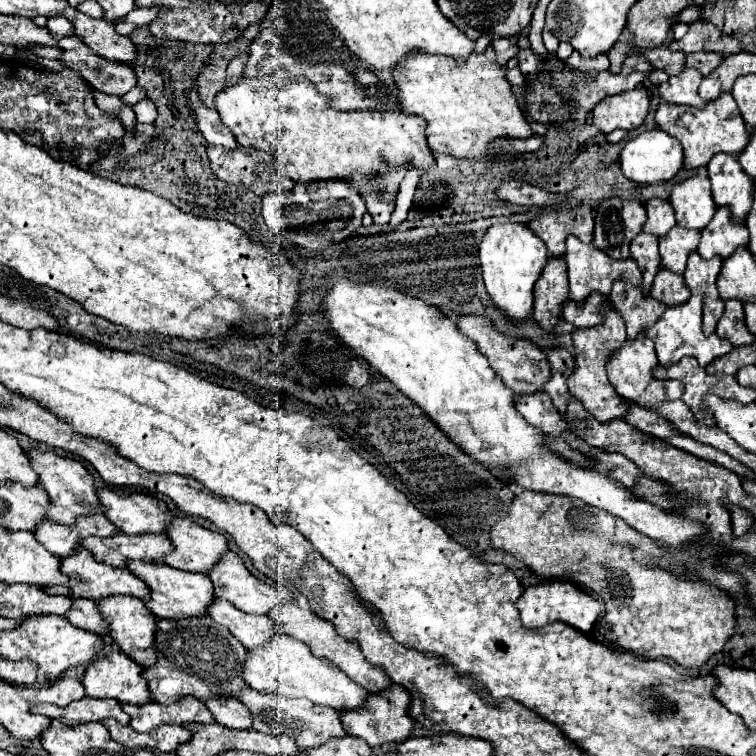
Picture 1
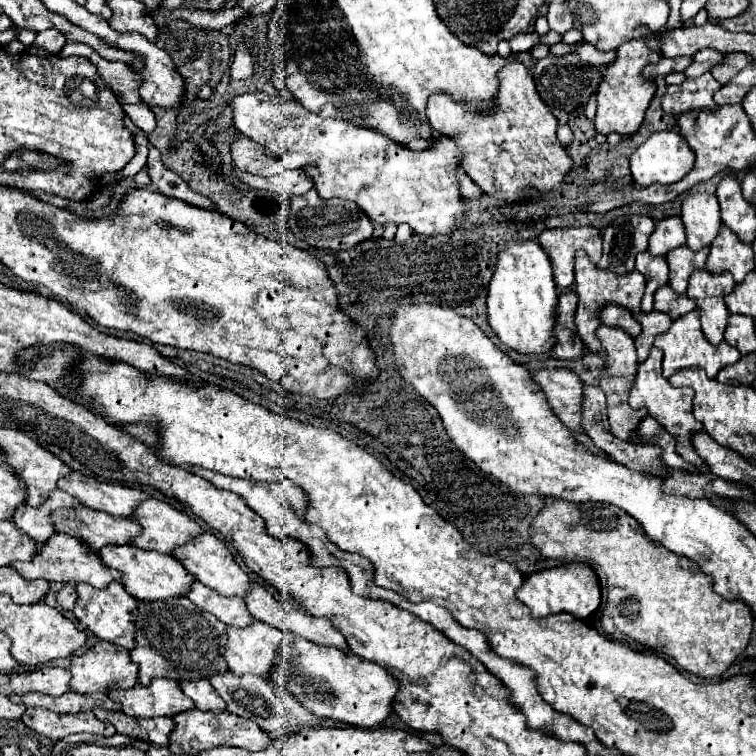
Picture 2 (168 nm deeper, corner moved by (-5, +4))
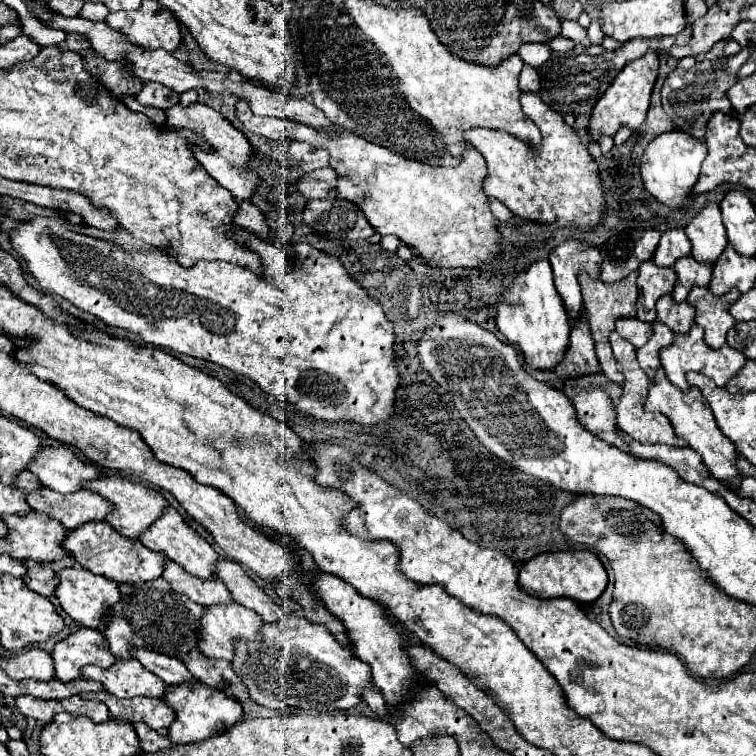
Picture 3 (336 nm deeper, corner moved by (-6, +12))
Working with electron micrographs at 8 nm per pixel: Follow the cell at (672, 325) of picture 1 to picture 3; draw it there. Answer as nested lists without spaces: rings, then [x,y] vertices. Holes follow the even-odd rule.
[[[692,326],[692,330],[684,336],[674,336],[674,344],[664,348],[660,352],[660,360],[662,360],[662,368],[666,372],[666,376],[670,378],[672,384],[676,384],[678,388],[682,388],[682,392],[690,390],[690,384],[686,382],[686,372],[702,372],[704,376],[710,376],[720,388],[726,386],[726,380],[730,380],[730,376],[736,376],[740,372],[740,368],[746,364],[746,356],[742,356],[742,352],[722,346],[720,350],[710,348],[704,338],[702,338],[702,328],[700,326]]]

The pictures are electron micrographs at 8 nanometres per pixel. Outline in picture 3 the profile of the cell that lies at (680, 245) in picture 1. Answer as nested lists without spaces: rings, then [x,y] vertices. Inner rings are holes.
[[[692,256],[678,260],[678,264],[674,266],[678,280],[676,280],[676,288],[672,292],[672,298],[676,302],[684,302],[690,288],[694,288],[694,284],[698,284],[700,288],[708,288],[710,286],[710,276],[712,276],[712,268],[708,268],[706,264],[698,264]]]

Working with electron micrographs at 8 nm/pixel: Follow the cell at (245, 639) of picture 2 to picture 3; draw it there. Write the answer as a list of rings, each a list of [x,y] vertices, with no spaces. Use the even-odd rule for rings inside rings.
[[[236,602],[230,604],[212,604],[206,606],[206,614],[202,614],[202,644],[200,652],[208,658],[234,658],[234,640],[258,640],[258,628],[262,628],[262,620],[258,614],[242,608]]]

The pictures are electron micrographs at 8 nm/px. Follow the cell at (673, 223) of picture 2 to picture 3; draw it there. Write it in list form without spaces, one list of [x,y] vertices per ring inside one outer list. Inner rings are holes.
[[[682,228],[664,232],[654,254],[654,264],[660,268],[672,268],[676,260],[688,256],[690,250],[692,250],[692,244]]]

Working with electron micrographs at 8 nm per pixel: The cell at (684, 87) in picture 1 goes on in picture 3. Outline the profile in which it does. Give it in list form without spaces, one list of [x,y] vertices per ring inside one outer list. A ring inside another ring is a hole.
[[[754,44],[742,48],[736,56],[726,58],[726,60],[730,60],[730,66],[726,66],[724,70],[706,70],[706,72],[684,70],[684,68],[672,70],[662,86],[662,106],[664,106],[666,114],[672,118],[672,122],[676,124],[674,128],[688,132],[696,140],[704,140],[706,124],[708,124],[710,116],[714,116],[714,112],[734,114],[736,110],[732,108],[726,92],[738,82],[738,70],[750,58],[752,52],[754,52]]]

